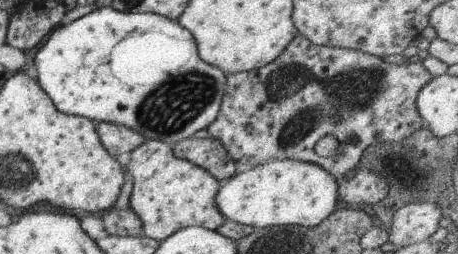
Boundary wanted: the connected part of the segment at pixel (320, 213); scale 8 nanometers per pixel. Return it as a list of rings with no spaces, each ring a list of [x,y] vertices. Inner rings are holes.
[[[276,159],[236,172],[219,184],[214,202],[224,219],[252,228],[315,227],[334,212],[338,199],[337,182],[325,168],[304,161]]]

